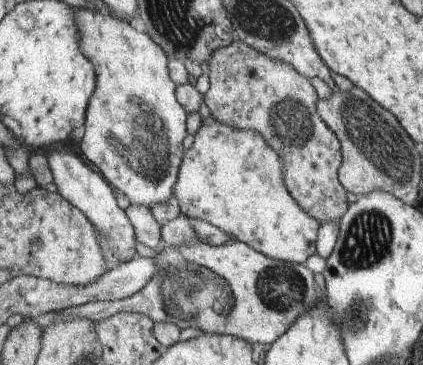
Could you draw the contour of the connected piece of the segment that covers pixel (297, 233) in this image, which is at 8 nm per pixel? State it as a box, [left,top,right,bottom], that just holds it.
[175,113,321,264]

